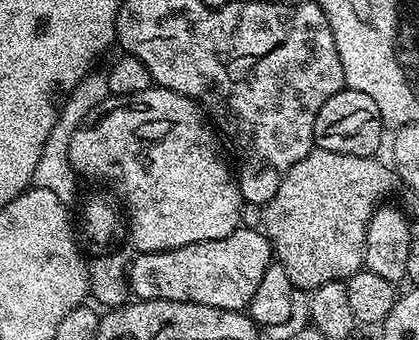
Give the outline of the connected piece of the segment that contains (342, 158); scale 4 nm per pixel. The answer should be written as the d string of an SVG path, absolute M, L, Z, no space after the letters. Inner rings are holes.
M314 147L305 160L300 160L295 166L291 166L289 172L282 175L279 190L275 190L275 198L264 205L263 231L269 237L276 263L287 270L294 289L312 290L327 282L346 281L365 268L369 219L382 207L384 200L381 199L392 190L393 180L395 184L394 169L386 164L381 158L335 154L331 150Z

